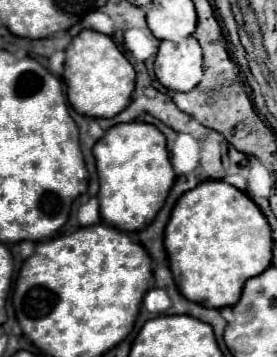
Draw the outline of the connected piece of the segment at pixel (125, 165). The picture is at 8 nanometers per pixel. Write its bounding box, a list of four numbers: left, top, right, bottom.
[93,122,175,232]

